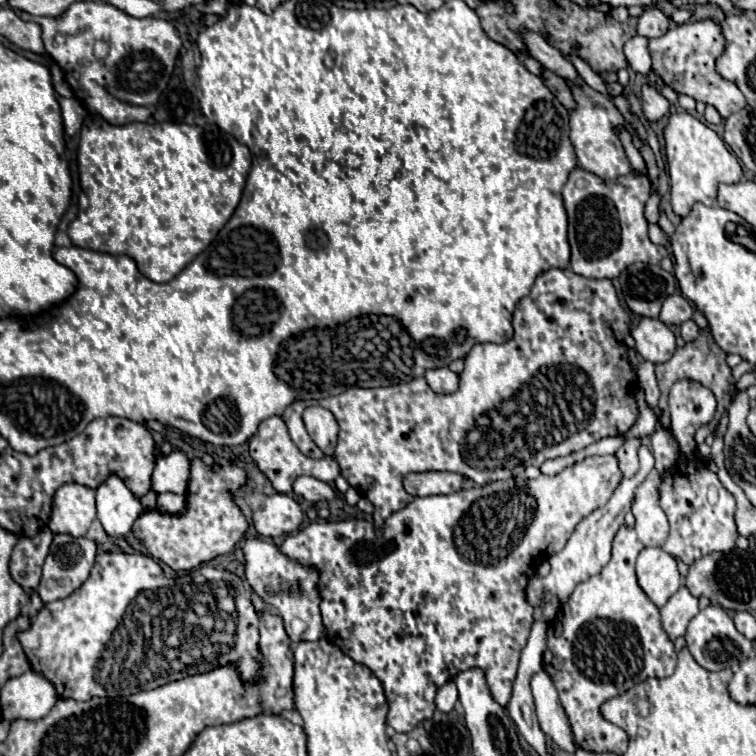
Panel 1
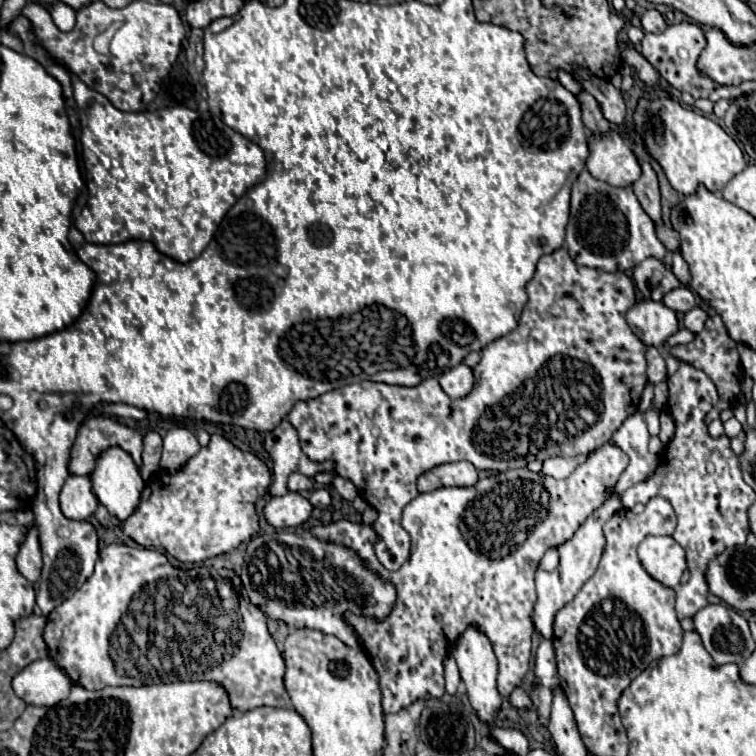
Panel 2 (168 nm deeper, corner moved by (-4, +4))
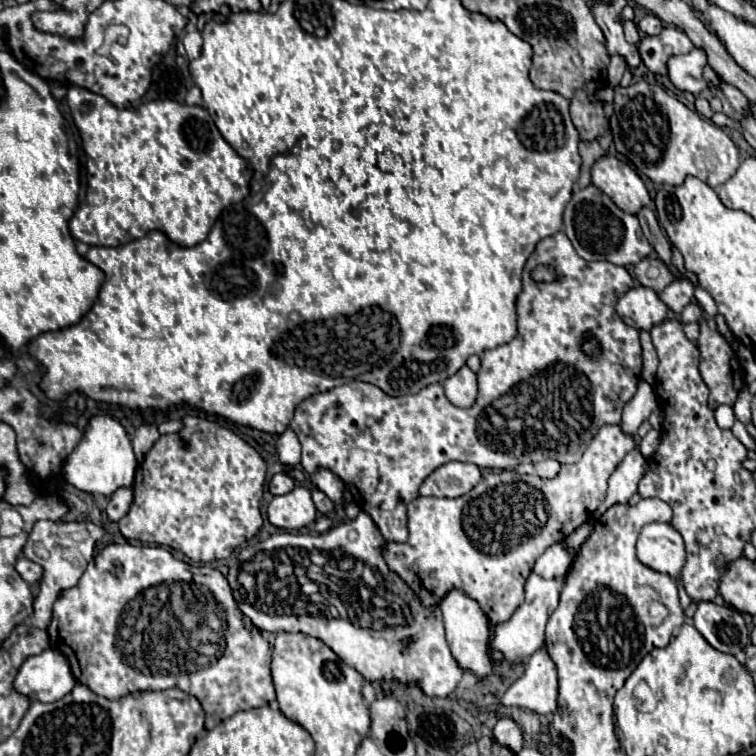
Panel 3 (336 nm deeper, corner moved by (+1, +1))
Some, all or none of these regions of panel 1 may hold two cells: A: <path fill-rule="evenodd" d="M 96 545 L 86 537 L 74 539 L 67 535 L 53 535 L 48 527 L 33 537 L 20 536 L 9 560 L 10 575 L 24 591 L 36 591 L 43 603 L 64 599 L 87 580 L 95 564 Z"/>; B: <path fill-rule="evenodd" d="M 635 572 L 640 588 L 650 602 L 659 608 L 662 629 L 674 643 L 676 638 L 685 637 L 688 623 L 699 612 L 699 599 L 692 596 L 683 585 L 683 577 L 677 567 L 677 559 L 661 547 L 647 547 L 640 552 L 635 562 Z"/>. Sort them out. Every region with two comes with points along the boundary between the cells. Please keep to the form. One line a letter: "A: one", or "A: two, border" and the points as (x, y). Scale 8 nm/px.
A: two, border (53, 535), (49, 550), (41, 567), (41, 577), (36, 591)
B: two, border (683, 586), (670, 598), (659, 609)

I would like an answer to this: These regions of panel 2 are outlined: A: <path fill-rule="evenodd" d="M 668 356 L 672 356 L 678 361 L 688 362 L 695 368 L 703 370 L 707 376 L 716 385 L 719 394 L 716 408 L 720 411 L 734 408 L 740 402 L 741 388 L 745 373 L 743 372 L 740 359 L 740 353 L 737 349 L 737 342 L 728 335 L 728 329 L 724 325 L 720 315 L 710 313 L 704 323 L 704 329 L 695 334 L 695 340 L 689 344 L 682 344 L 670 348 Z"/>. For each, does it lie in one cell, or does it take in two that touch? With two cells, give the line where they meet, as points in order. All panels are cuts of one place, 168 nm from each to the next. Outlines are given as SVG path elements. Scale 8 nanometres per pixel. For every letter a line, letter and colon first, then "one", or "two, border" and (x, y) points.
A: one

